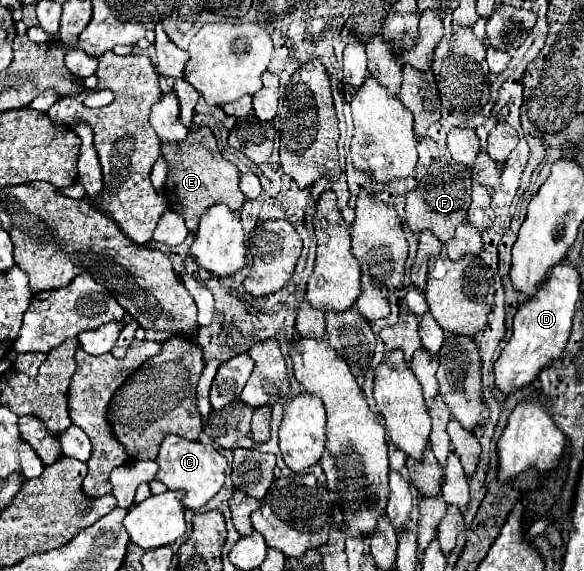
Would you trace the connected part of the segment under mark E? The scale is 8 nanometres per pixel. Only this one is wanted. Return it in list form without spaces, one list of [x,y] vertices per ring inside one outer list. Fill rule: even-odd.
[[[208,126],[190,130],[184,138],[184,144],[162,144],[162,156],[168,162],[168,180],[164,194],[170,208],[180,212],[180,216],[186,220],[190,232],[198,230],[200,216],[208,210],[208,206],[222,202],[230,210],[238,210],[244,204],[246,196],[238,188],[238,168],[222,158],[216,146],[216,138]]]

